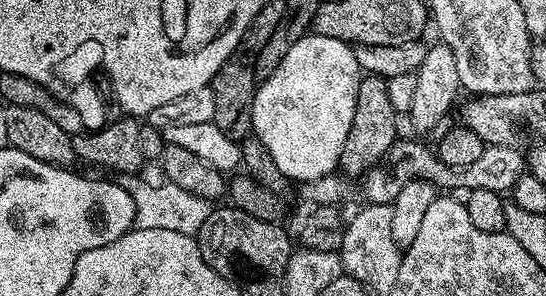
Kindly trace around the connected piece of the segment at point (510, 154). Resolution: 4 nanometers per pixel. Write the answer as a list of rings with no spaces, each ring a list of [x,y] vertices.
[[[399,138],[384,153],[382,160],[373,164],[365,172],[366,180],[362,183],[363,200],[366,203],[393,204],[394,199],[404,189],[408,181],[423,179],[428,181],[435,189],[454,189],[450,187],[466,187],[467,192],[476,189],[490,189],[499,193],[506,193],[513,188],[514,182],[527,170],[528,159],[525,154],[521,155],[518,147],[505,147],[504,145],[483,146],[480,157],[472,161],[467,167],[453,167],[444,165],[444,161],[438,159],[437,150],[425,147],[414,139]]]

